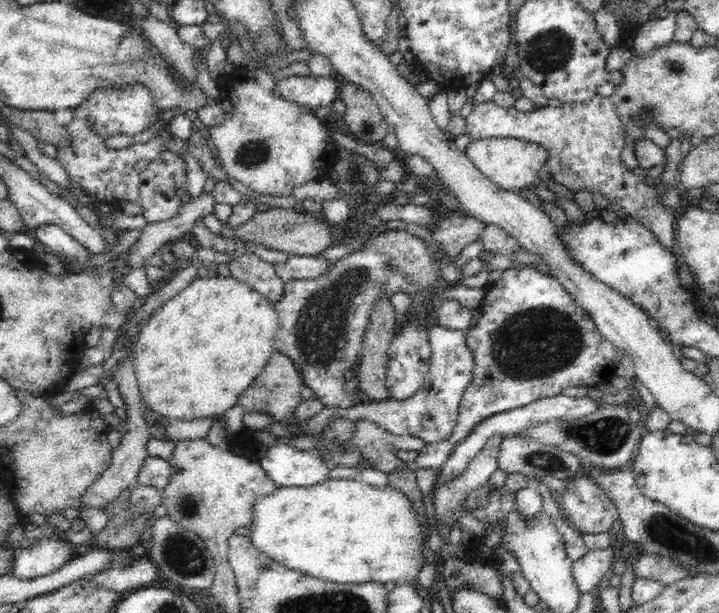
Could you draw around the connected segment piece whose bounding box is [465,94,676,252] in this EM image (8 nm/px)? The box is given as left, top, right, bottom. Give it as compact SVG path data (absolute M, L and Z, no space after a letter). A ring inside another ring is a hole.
M596 94L586 102L567 102L562 103L562 106L550 107L536 107L532 111L518 111L513 107L502 107L490 101L476 105L473 111L465 117L467 135L472 140L484 138L516 138L518 140L525 140L531 142L536 146L541 146L547 150L548 160L540 169L539 178L536 182L544 186L548 186L550 182L562 184L573 194L580 192L580 190L588 190L590 194L600 194L606 197L606 200L612 205L617 205L627 212L627 216L631 216L637 220L644 228L647 228L655 235L658 242L665 246L670 252L674 249L674 224L676 216L666 209L660 203L659 192L644 183L644 178L634 175L622 161L622 150L626 146L626 139L624 139L624 123L616 111L614 103L610 98Z

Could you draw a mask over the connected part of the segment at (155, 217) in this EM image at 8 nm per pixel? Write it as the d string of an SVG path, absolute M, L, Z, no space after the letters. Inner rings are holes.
M164 148L160 154L150 160L148 168L139 173L140 190L138 203L144 208L142 214L149 222L170 220L180 212L182 202L180 198L188 193L185 162L171 150Z

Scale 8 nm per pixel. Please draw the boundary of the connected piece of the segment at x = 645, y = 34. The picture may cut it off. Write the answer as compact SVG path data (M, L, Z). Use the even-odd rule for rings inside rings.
M669 11L664 18L653 17L640 25L633 38L633 54L647 55L658 46L666 46L672 42L676 30L676 11Z

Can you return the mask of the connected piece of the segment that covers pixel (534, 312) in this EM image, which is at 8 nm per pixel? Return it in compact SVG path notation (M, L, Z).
M509 266L486 292L479 308L482 316L478 324L466 331L467 345L474 356L474 376L462 397L453 436L446 441L424 446L414 462L409 464L412 469L440 468L448 460L453 448L485 418L548 396L558 396L568 386L595 386L606 382L615 375L616 366L624 356L620 348L602 336L588 312L566 293L566 289L555 278L534 267Z

